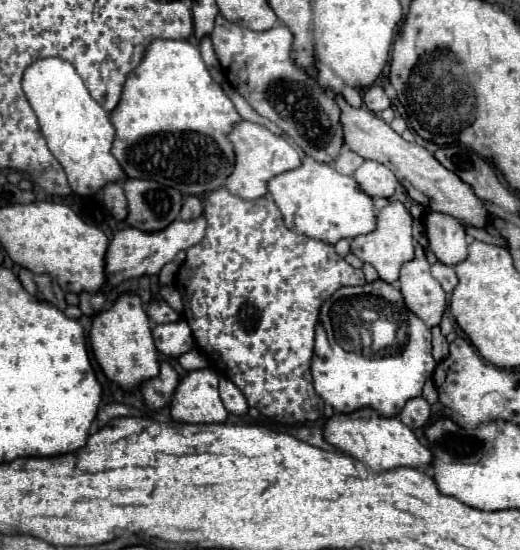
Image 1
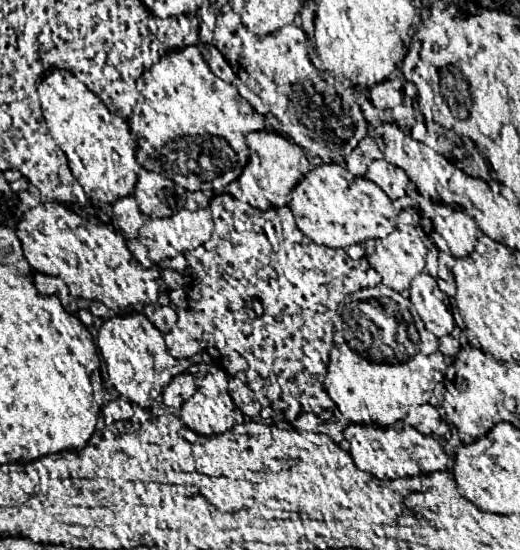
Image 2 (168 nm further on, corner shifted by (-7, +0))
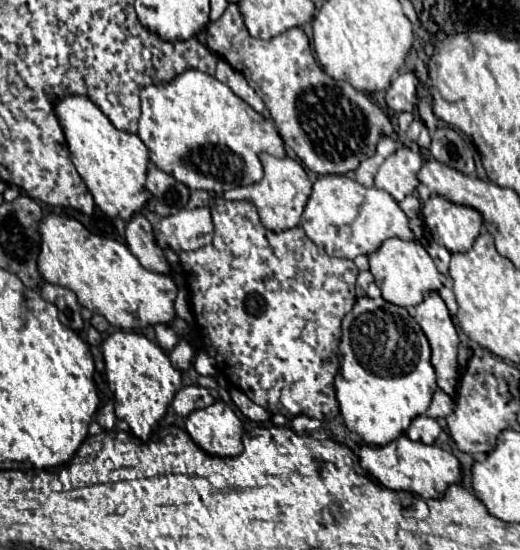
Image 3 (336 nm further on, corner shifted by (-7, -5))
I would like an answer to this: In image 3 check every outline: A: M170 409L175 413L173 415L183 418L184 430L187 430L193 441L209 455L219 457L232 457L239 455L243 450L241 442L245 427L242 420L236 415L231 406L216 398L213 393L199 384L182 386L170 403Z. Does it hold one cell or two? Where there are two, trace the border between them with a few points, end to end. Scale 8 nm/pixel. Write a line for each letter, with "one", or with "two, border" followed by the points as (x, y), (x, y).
A: two, border (216, 398), (206, 406), (189, 412), (183, 418)

